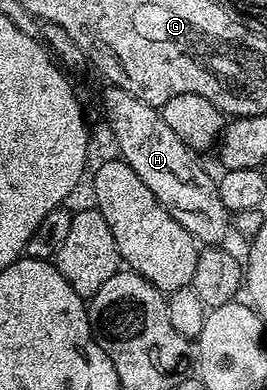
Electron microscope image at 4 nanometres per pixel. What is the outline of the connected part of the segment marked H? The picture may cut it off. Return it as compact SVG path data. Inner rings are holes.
M105 84L103 88L100 105L104 108L108 129L120 148L119 156L150 188L167 213L197 242L221 244L230 231L230 214L218 195L217 180L200 165L197 154L171 130L155 106L122 91L117 85Z

